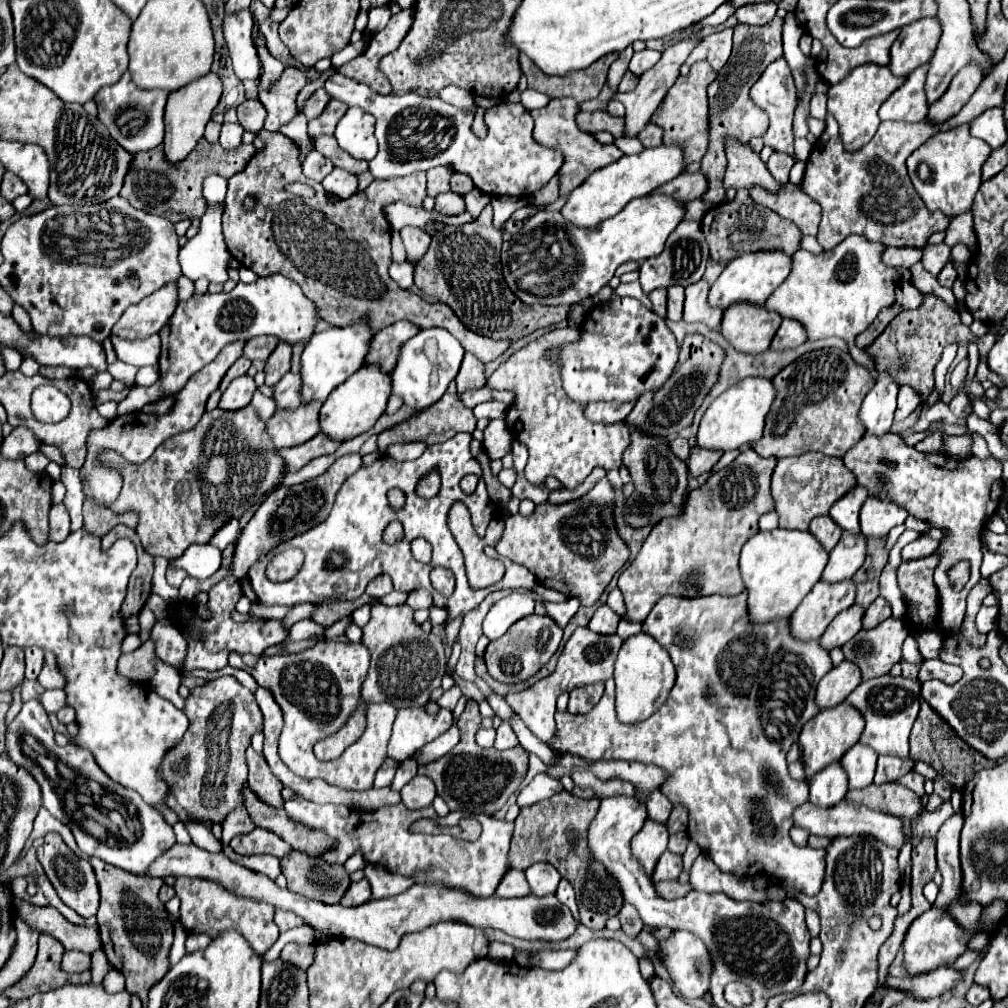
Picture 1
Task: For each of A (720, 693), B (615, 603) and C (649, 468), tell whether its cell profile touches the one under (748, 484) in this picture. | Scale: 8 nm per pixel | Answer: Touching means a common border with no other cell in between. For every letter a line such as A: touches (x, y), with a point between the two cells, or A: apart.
A: touches (680, 595)
B: touches (623, 601)
C: touches (676, 515)

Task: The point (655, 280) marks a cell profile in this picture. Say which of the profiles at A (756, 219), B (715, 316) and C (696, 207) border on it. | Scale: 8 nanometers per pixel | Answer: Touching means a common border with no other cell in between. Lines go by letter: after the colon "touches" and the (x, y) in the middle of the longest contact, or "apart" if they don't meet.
A: touches (704, 238)
B: touches (693, 283)
C: touches (691, 220)

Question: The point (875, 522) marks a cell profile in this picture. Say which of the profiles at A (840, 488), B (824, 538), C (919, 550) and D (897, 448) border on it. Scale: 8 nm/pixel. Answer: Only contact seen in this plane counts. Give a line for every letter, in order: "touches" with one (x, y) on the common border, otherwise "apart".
A: apart
B: apart
C: apart
D: touches (892, 502)

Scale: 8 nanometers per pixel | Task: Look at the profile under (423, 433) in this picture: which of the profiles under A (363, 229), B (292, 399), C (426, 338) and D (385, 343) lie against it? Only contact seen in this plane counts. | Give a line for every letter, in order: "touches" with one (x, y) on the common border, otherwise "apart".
A: apart
B: apart
C: touches (436, 401)
D: apart

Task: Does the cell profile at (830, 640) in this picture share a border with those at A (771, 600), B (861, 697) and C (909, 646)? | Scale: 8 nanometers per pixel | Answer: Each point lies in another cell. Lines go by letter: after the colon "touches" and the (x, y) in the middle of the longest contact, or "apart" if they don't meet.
A: apart
B: apart
C: apart

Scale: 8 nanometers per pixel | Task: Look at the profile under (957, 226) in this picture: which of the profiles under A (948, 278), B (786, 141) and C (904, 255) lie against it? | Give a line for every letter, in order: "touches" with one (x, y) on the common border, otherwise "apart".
A: apart
B: apart
C: apart

